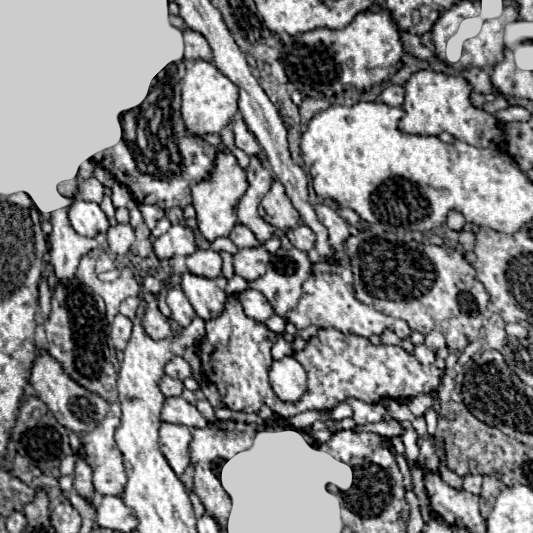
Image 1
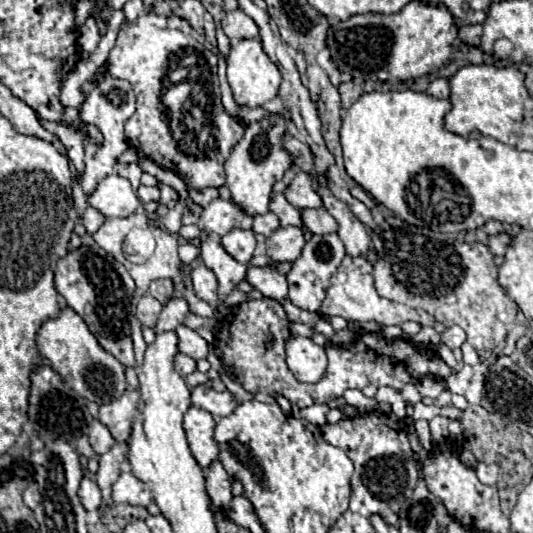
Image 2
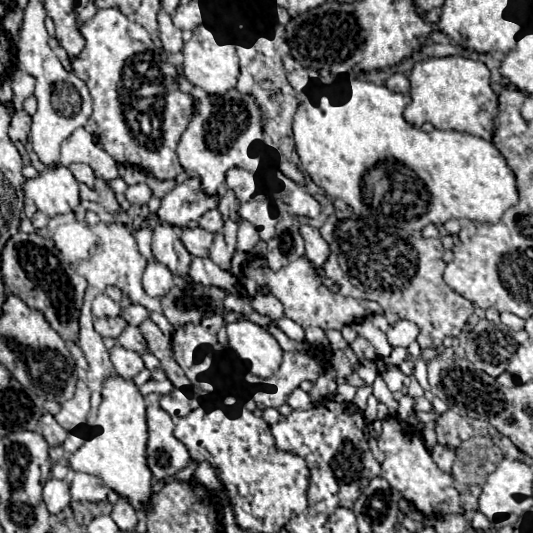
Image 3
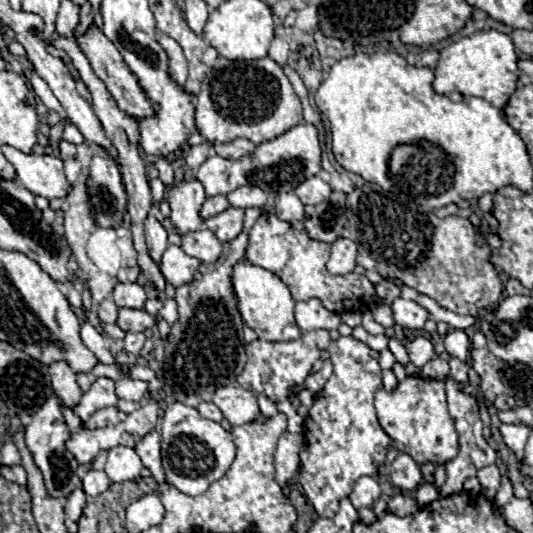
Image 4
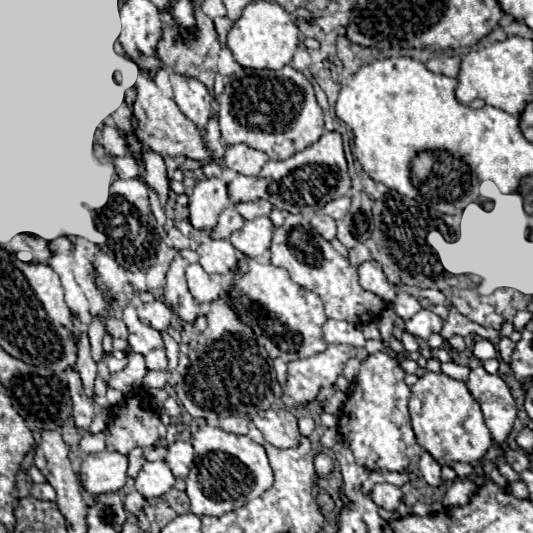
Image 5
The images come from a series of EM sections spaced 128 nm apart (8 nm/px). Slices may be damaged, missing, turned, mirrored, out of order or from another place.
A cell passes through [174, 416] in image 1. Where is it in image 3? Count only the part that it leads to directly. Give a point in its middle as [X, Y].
[179, 404]

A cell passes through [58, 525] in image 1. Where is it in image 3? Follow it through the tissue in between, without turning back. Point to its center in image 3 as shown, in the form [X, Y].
[56, 493]

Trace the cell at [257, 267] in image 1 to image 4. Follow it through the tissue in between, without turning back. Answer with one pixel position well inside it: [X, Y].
[289, 208]

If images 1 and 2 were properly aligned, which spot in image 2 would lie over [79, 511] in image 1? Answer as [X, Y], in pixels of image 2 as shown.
[98, 491]

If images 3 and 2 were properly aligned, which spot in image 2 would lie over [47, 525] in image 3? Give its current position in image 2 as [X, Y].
[86, 522]

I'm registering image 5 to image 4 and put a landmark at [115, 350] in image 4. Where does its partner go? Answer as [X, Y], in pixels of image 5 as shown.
[144, 371]

